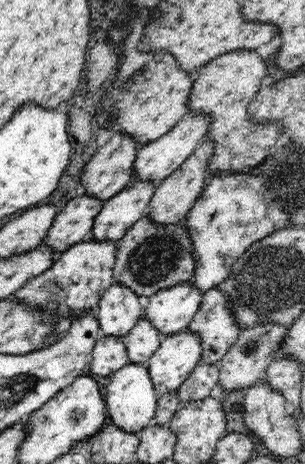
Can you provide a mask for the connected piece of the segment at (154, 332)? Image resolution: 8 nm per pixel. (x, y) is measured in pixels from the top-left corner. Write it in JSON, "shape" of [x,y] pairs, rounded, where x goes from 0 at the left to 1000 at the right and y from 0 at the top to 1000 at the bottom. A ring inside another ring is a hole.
{"shape":[[[462,681],[433,711],[407,724],[430,782],[485,784],[511,752],[528,746],[534,726],[531,713],[511,709],[485,683]]]}

